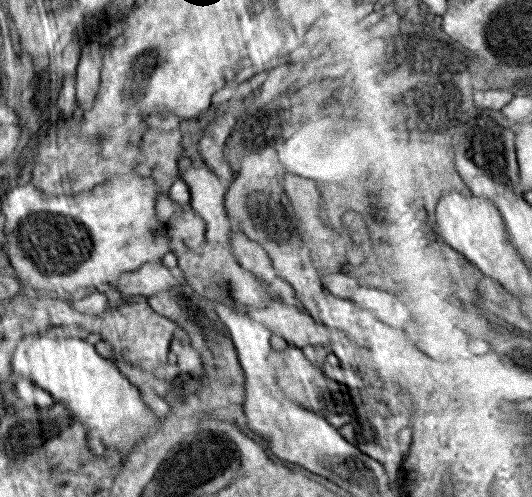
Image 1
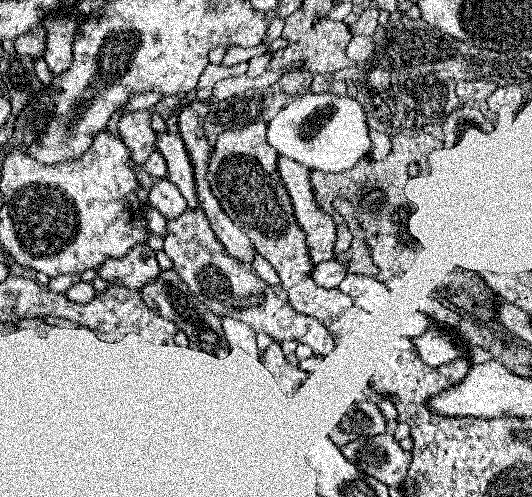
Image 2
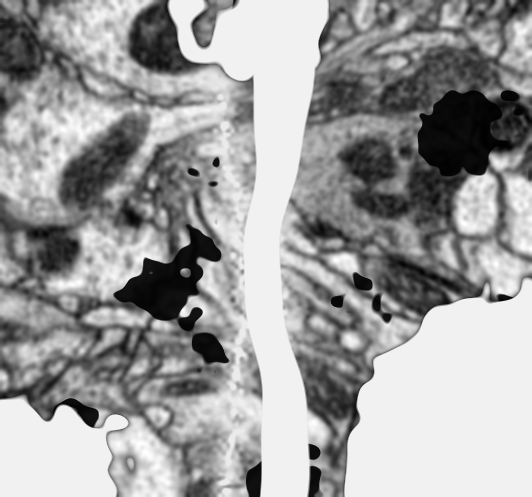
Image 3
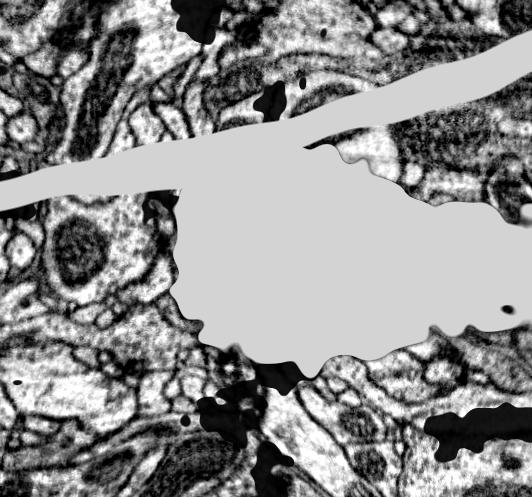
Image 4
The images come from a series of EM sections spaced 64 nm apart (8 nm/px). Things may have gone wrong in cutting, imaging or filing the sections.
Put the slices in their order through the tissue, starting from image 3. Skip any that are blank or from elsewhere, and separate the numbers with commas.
3, 1, 2, 4

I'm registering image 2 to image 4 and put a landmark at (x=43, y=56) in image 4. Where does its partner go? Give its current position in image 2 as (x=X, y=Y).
(x=36, y=43)

